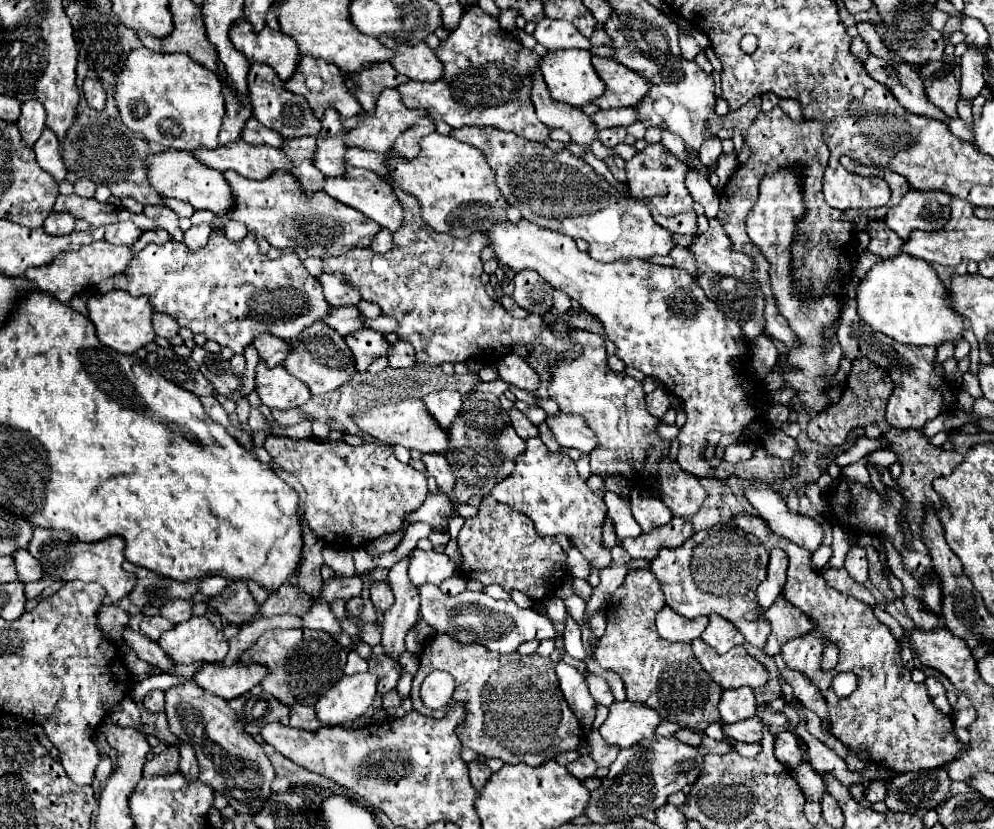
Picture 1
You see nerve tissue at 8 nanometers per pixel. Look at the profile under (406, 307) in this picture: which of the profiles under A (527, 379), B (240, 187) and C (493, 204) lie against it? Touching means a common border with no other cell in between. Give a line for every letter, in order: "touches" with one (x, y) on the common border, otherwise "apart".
A: touches (533, 368)
B: touches (344, 252)
C: touches (430, 225)

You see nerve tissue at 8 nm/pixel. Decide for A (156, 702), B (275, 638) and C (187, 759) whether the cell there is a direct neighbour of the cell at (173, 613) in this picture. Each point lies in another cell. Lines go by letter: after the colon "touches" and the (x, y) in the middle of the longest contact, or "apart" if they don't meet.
A: apart
B: apart
C: apart

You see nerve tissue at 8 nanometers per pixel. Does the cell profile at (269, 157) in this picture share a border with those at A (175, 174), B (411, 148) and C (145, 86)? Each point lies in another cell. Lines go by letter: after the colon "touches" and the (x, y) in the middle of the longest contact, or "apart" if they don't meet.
A: touches (204, 163)
B: apart
C: touches (204, 147)

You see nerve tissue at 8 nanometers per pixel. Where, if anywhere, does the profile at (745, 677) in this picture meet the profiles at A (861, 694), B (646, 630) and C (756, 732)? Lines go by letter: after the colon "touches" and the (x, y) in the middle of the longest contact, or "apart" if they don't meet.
A: apart
B: touches (713, 679)
C: apart

